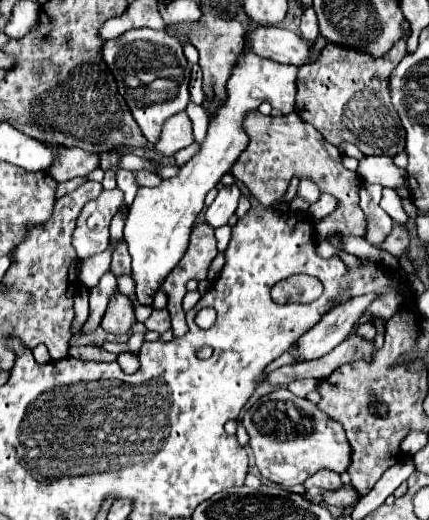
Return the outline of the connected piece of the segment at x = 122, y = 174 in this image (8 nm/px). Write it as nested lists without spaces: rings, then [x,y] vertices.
[[[117,169],[117,187],[123,191],[123,205],[121,205],[121,213],[127,211],[127,205],[133,203],[135,199],[135,193],[139,189],[139,185],[135,183],[135,177],[131,171],[125,171],[125,169]]]

